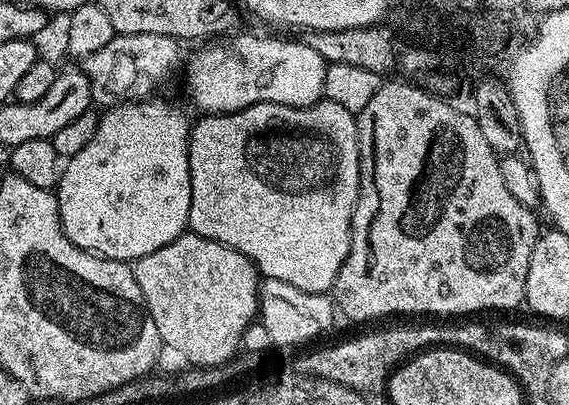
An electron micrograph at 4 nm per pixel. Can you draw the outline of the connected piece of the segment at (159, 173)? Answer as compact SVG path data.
M157 98L121 102L96 122L96 133L78 154L67 157L54 189L62 230L74 246L111 260L135 262L183 236L190 214L190 120L180 108Z

